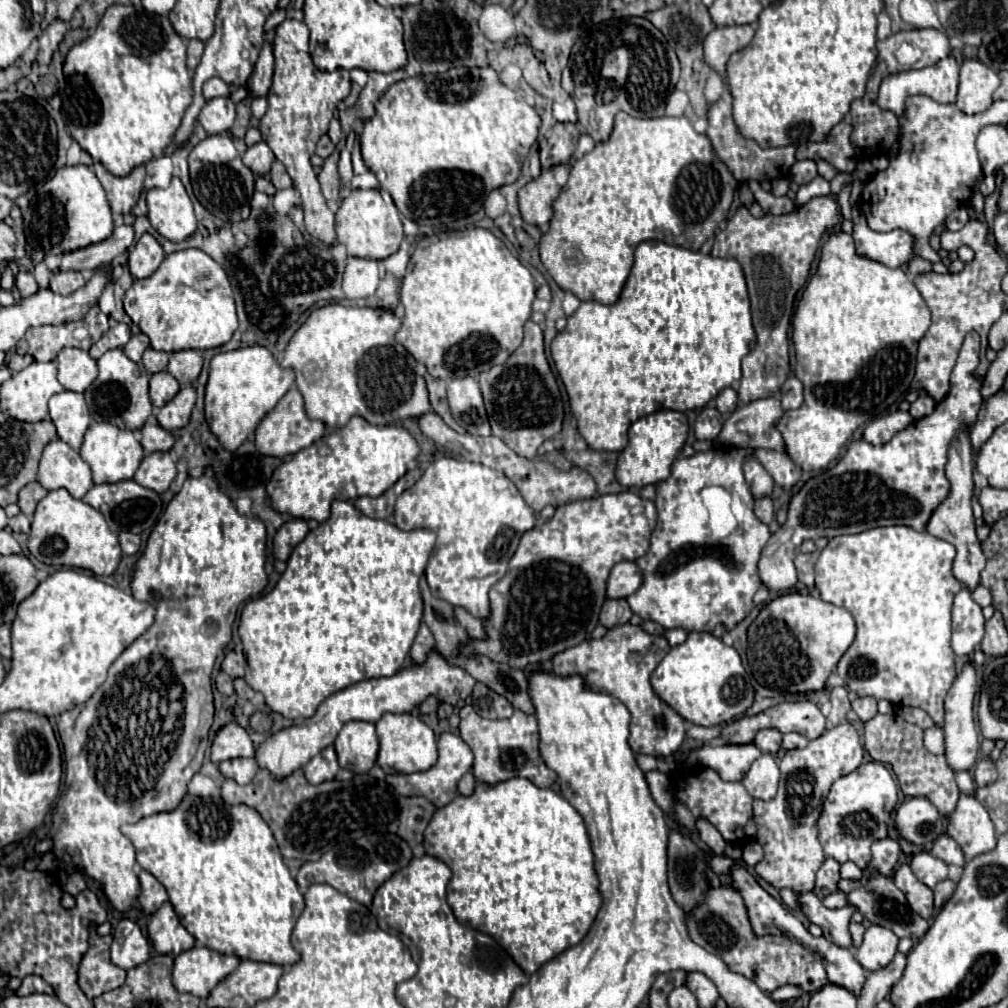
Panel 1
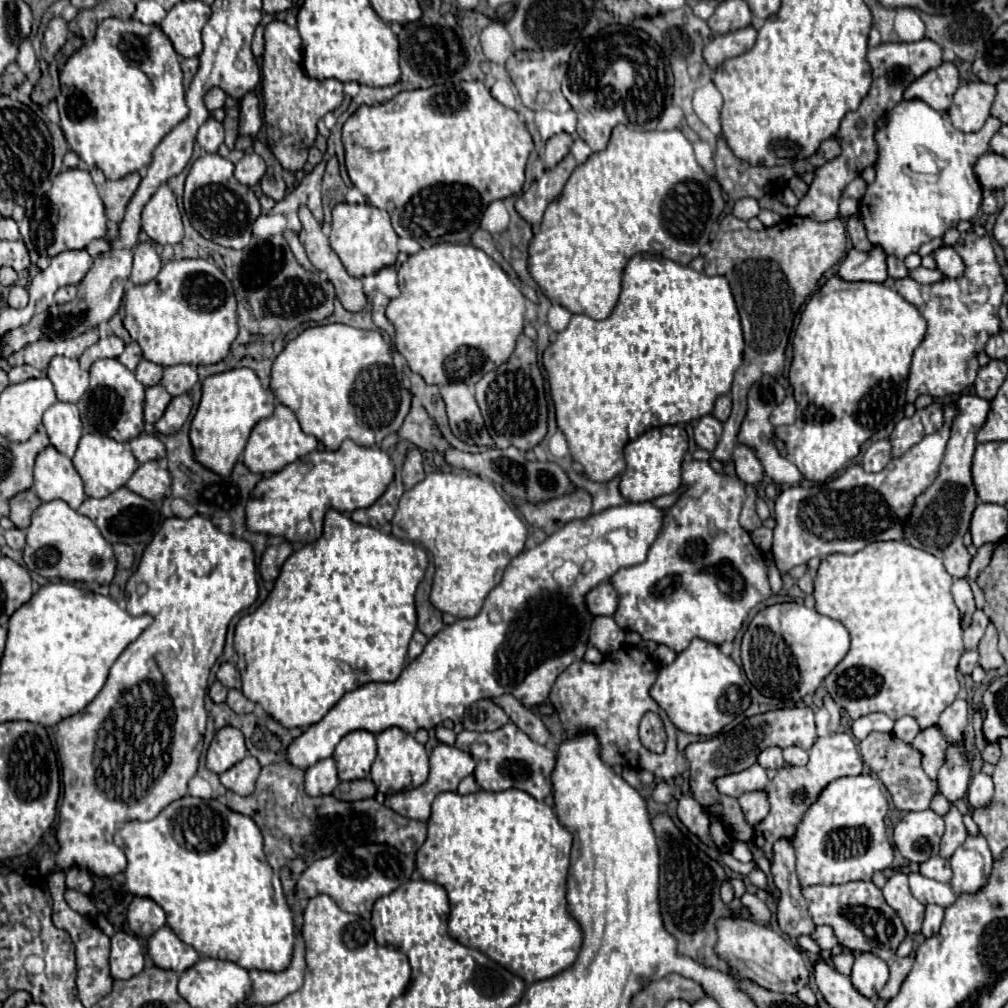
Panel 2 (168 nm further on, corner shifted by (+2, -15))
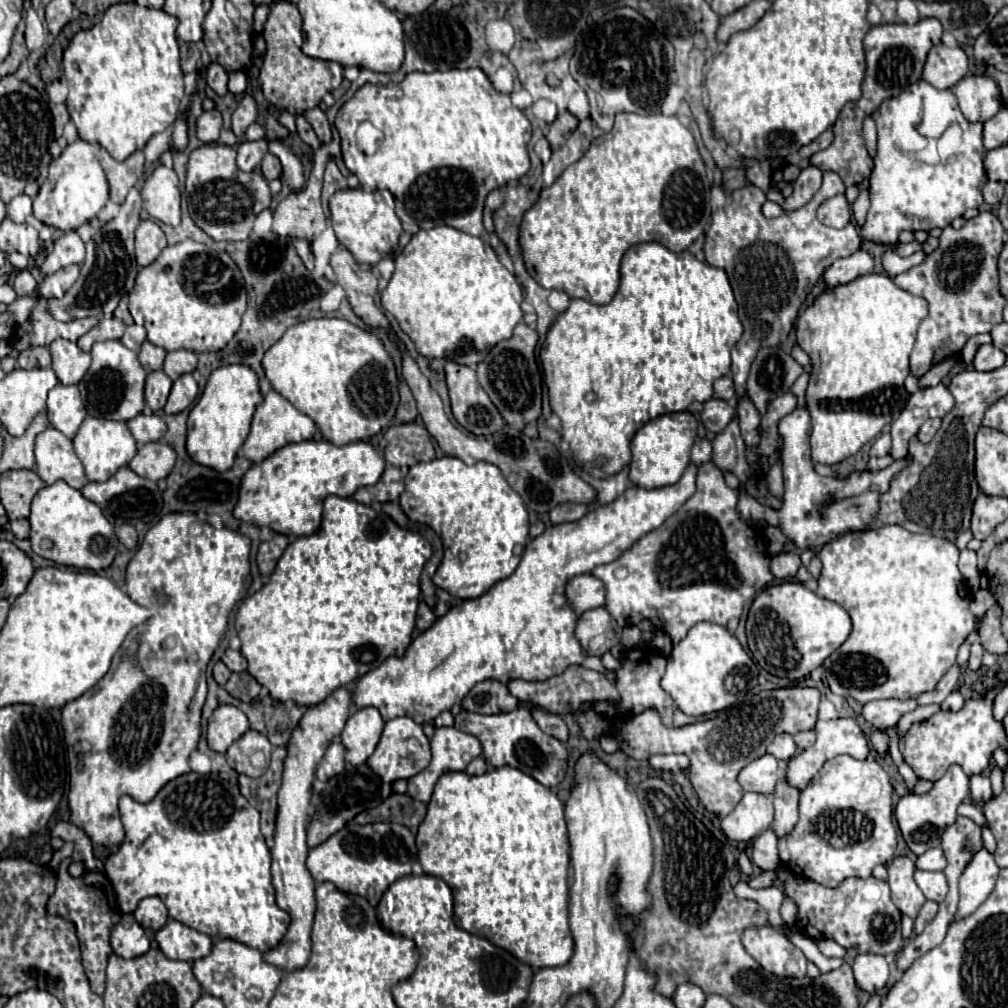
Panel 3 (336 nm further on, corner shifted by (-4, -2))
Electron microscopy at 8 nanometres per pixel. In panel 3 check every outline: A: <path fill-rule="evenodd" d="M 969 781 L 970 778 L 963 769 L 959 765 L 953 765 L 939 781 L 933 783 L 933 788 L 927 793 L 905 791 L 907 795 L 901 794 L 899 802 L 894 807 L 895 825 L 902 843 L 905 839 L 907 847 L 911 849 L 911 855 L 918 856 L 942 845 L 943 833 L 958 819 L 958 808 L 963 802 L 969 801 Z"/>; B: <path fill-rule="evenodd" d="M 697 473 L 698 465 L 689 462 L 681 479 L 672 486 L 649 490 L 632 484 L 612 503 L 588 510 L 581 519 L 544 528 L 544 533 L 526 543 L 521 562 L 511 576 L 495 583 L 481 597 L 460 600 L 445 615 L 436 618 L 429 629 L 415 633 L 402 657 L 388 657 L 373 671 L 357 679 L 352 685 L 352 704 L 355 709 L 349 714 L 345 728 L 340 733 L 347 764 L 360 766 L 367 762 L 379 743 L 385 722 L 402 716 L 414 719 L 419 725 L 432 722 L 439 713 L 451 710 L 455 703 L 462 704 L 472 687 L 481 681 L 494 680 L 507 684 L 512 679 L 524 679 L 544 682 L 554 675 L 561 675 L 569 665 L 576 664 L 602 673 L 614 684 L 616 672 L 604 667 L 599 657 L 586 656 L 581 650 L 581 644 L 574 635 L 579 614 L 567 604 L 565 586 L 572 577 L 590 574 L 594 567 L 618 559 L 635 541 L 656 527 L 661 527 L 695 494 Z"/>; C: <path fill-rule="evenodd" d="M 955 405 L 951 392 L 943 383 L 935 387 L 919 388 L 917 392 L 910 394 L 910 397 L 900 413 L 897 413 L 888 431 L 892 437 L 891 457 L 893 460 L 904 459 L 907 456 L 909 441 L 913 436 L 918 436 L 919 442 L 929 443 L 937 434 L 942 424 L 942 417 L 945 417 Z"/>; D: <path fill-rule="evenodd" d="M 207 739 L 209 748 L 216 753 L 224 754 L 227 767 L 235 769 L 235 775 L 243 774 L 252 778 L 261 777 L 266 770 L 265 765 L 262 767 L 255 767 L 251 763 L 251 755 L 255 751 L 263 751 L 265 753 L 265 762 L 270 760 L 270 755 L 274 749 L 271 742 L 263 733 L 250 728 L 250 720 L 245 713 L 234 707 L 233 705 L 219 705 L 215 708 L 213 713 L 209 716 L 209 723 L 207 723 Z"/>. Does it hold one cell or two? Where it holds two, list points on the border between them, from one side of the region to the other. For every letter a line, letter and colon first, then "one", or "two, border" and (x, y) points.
A: one
B: two, border (355, 708), (374, 706), (386, 721)
C: two, border (941, 418), (928, 418), (919, 427), (918, 435)
D: two, border (249, 728), (226, 749), (224, 754)

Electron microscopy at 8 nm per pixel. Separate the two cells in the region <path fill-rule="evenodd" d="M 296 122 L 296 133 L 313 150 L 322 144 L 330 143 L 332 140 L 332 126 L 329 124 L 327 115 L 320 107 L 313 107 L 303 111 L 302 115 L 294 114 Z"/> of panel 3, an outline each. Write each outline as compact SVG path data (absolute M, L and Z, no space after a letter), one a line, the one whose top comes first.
M313 107L303 111L303 117L311 124L311 127L321 144L328 144L332 140L332 126L329 124L327 115L320 107Z
M294 114L295 122L296 122L296 133L298 133L298 136L301 137L307 145L311 146L313 150L316 150L319 148L322 144L318 141L311 124L309 124L305 117L302 115L296 115Z

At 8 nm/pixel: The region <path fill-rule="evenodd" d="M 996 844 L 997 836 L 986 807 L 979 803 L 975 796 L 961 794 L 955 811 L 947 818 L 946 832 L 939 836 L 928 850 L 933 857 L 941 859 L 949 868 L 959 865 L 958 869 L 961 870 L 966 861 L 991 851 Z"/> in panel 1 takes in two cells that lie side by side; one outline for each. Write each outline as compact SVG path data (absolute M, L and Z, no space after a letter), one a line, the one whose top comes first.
M960 795L955 811L947 818L946 833L959 844L966 861L991 851L997 844L989 812L975 796Z
M946 832L939 836L928 850L933 857L941 859L949 868L953 868L953 865L959 865L958 869L961 870L966 862L961 847Z

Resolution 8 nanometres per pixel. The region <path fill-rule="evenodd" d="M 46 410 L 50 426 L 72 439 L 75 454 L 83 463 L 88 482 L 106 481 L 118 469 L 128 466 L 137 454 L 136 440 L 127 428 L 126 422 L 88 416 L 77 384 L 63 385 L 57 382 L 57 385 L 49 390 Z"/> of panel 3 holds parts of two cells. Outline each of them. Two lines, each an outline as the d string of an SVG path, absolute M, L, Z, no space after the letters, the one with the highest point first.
M57 382L57 385L49 390L46 410L50 426L72 440L88 416L77 384L63 385Z
M86 416L72 442L75 454L83 463L88 482L106 481L118 469L128 466L138 449L136 440L127 428L126 422L92 416Z

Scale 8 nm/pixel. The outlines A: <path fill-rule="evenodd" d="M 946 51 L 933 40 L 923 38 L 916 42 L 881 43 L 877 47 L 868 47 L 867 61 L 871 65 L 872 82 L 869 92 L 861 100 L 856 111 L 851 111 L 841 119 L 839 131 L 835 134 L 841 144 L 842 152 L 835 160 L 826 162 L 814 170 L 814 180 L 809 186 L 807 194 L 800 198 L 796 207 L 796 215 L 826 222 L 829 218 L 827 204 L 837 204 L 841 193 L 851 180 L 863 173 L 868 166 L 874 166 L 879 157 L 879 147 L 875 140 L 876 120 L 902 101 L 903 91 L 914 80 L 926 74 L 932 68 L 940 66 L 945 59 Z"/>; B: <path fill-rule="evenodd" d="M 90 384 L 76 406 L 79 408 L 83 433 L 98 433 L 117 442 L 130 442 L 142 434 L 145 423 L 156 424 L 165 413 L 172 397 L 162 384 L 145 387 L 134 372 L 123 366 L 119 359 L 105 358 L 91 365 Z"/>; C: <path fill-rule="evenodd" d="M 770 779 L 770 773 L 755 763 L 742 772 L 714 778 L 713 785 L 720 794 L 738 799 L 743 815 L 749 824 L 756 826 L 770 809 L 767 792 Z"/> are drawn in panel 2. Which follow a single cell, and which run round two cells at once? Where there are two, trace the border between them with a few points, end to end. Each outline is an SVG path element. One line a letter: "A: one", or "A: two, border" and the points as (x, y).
A: one
B: two, border (146, 387), (143, 403), (143, 419), (146, 422)
C: two, border (766, 789), (745, 791), (738, 799)

